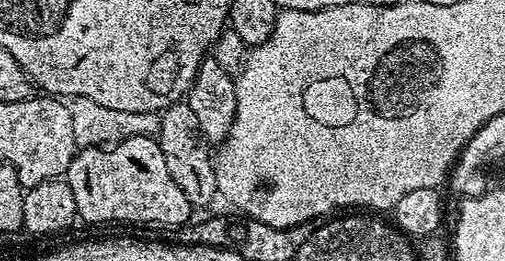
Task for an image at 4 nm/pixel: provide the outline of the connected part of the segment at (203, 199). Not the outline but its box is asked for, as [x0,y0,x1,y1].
[154,102,217,209]

